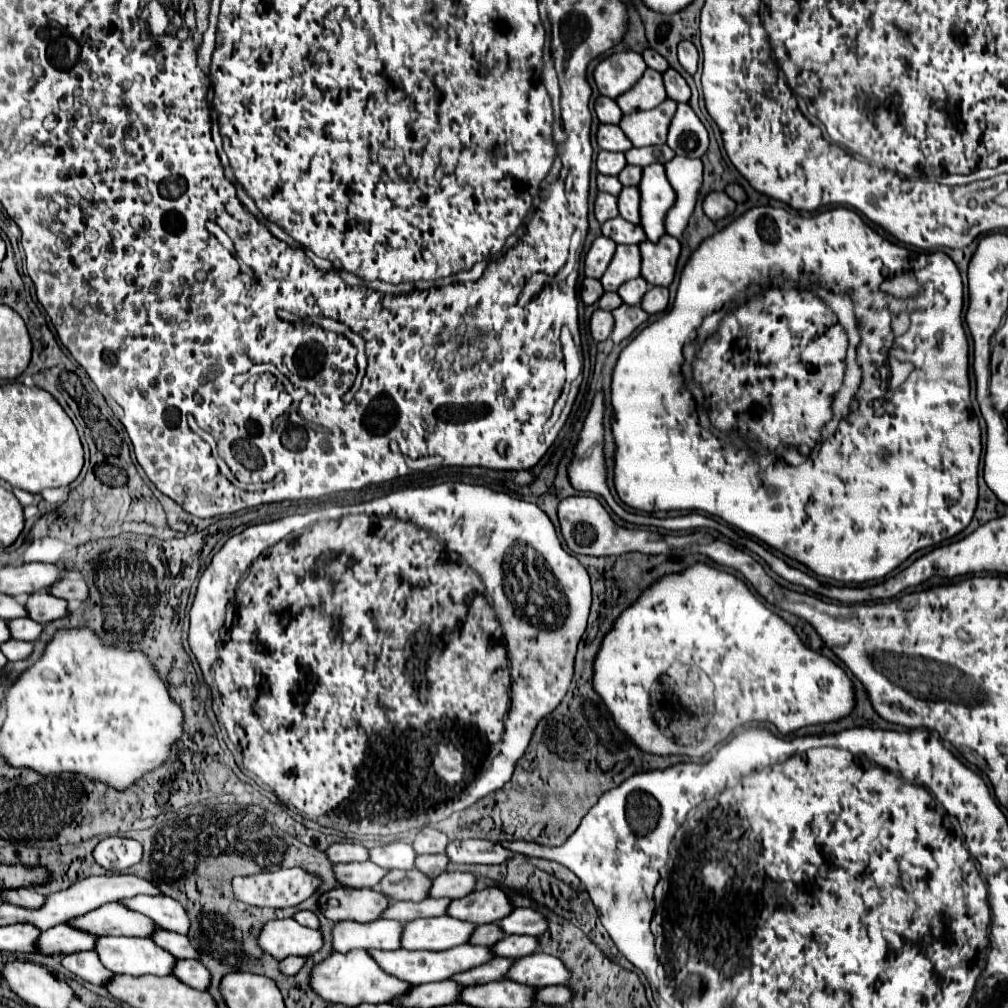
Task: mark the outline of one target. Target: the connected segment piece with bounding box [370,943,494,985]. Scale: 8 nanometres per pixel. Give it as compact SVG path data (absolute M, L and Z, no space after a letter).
M470 943L458 945L454 949L446 949L446 951L406 951L406 949L398 949L398 951L370 951L370 955L378 961L378 965L386 973L390 973L390 975L394 975L402 981L408 981L412 985L450 979L456 973L468 971L472 967L478 967L478 965L494 959L494 955L490 955L490 947L478 947L478 945L470 945Z

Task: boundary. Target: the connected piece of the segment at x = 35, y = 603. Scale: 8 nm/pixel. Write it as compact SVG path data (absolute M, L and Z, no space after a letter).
M38 591L38 593L30 595L26 609L28 609L30 619L34 619L38 623L50 623L50 621L62 619L68 615L68 603L46 591Z

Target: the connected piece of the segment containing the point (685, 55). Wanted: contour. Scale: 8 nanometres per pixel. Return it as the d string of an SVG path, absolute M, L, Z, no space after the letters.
M680 41L678 43L678 61L682 63L682 67L694 75L696 67L698 67L698 51L694 47L692 41Z

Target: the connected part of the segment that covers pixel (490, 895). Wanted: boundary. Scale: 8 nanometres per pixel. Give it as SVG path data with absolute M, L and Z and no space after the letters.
M492 885L480 891L472 891L466 897L454 899L448 907L448 915L470 921L474 925L484 925L484 923L496 923L510 915L514 911L514 905L510 903L508 895Z

